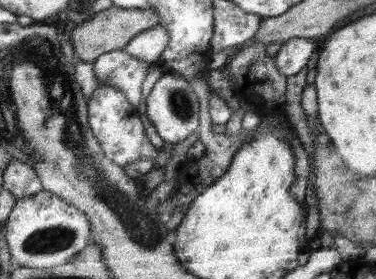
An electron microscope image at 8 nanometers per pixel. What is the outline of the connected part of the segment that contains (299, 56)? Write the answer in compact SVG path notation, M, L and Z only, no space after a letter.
M301 37L283 42L274 55L276 67L286 77L295 75L309 61L313 55L315 45Z

